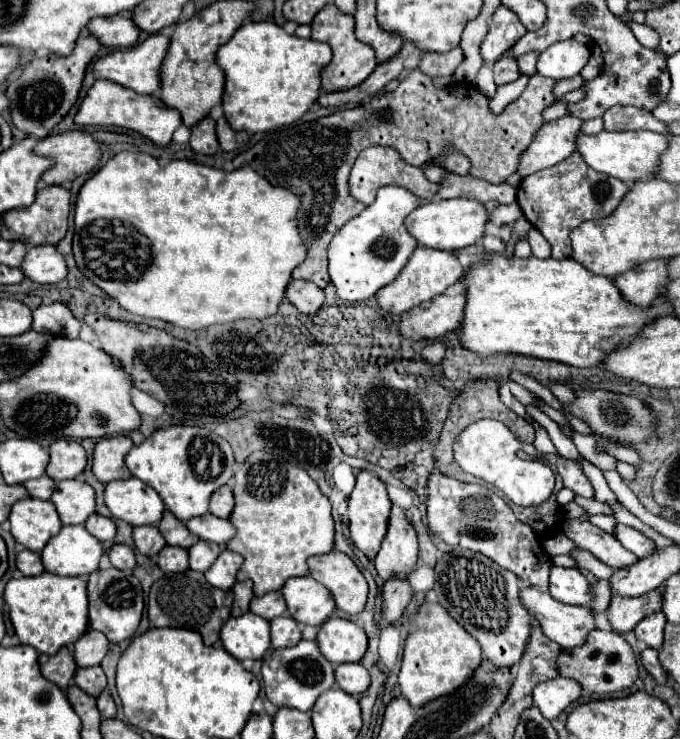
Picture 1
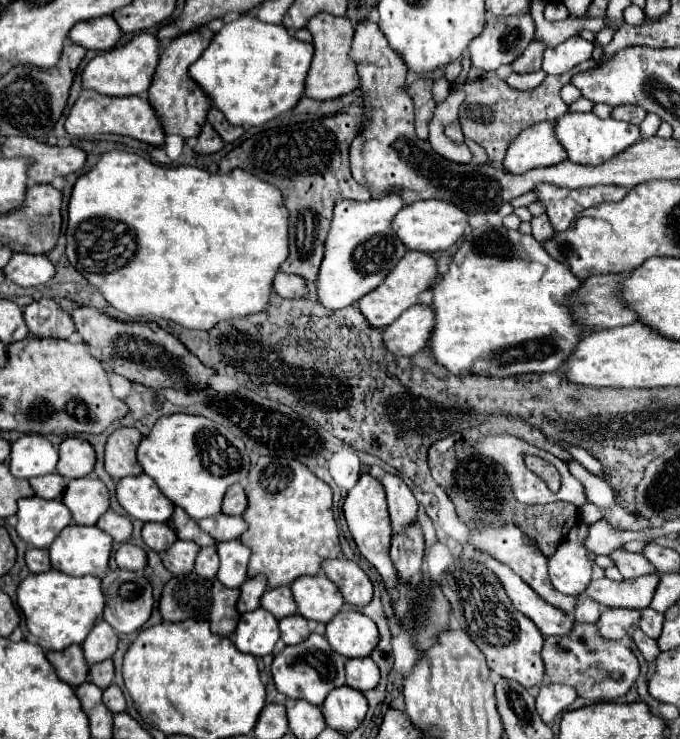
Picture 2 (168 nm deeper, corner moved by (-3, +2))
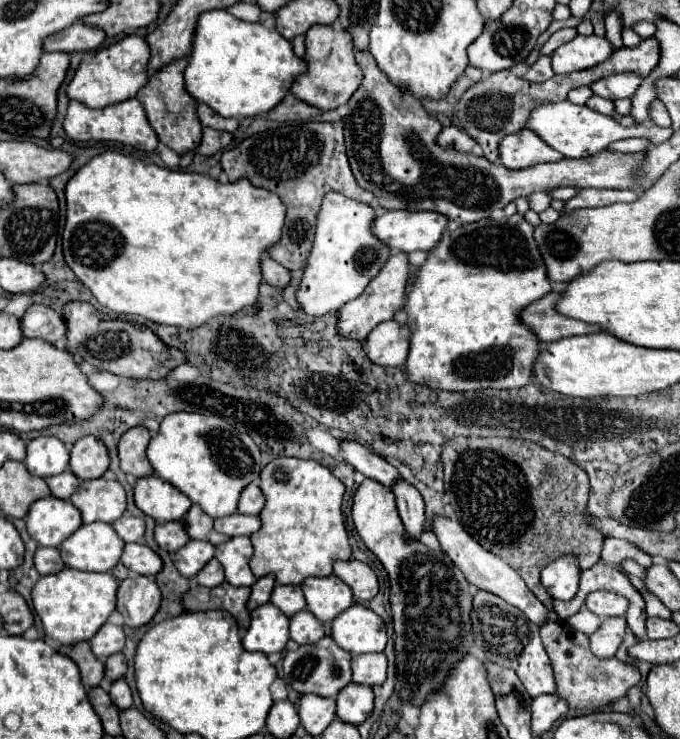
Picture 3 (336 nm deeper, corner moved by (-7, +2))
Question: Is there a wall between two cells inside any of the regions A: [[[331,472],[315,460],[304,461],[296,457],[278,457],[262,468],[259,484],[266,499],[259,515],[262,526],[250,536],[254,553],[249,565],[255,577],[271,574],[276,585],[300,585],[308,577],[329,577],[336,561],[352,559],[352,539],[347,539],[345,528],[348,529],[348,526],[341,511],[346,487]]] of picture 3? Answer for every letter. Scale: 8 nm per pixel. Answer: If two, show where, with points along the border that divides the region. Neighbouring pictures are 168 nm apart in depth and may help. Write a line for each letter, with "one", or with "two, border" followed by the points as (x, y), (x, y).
A: one

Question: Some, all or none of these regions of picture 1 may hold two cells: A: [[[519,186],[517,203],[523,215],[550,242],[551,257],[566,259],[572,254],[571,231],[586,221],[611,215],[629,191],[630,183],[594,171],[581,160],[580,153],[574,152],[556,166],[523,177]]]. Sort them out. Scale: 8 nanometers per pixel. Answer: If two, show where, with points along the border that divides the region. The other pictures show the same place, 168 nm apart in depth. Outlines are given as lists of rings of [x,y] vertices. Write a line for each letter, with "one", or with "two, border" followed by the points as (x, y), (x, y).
A: one

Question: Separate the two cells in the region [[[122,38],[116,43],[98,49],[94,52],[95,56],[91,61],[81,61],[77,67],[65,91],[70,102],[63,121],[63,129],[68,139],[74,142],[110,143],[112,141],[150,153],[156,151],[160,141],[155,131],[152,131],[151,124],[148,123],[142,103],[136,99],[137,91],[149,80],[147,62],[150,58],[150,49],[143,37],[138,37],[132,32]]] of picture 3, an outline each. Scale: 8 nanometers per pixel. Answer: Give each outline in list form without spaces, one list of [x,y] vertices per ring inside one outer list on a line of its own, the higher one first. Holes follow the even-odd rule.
[[[132,32],[94,52],[91,61],[81,61],[75,75],[67,85],[67,98],[75,100],[89,108],[102,108],[120,101],[136,98],[137,91],[149,80],[147,62],[150,58],[150,49],[143,37]]]
[[[136,98],[120,101],[102,108],[89,108],[83,103],[70,100],[67,115],[63,121],[63,129],[68,139],[74,142],[104,142],[122,143],[125,146],[135,147],[144,152],[156,151],[159,139],[148,123],[144,107]]]

